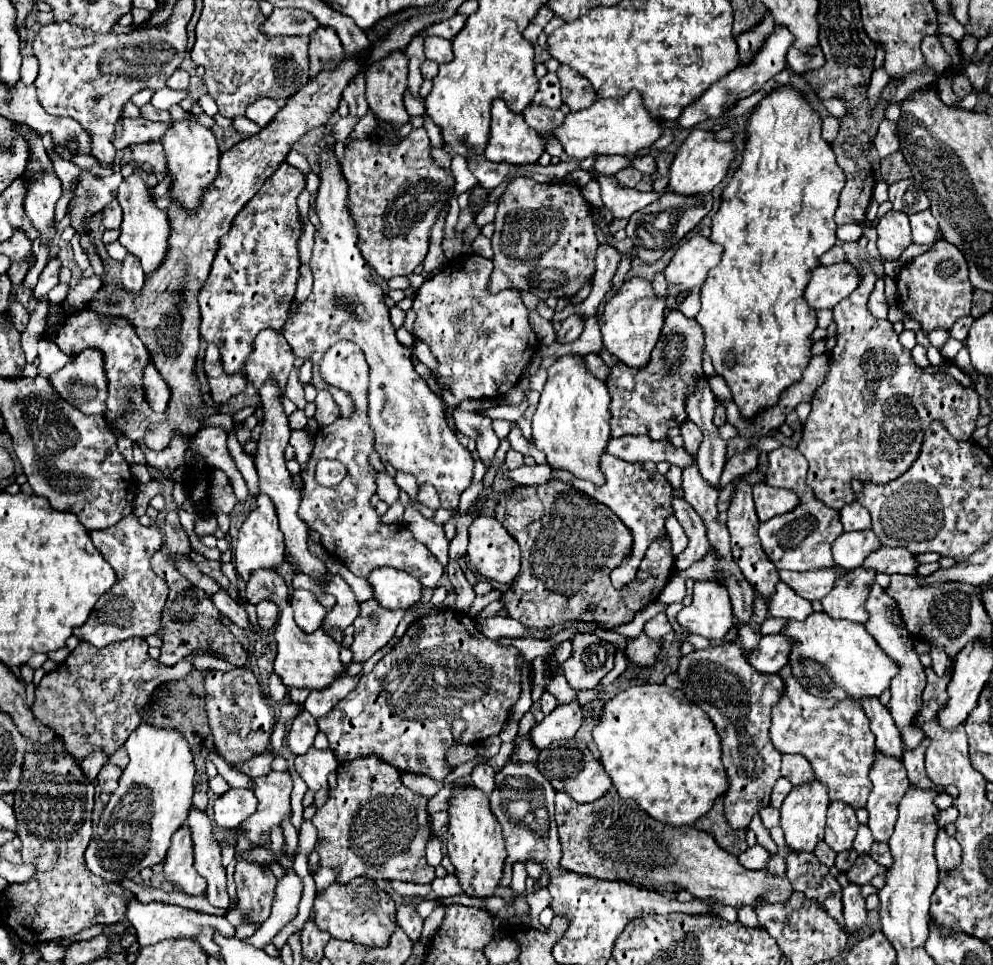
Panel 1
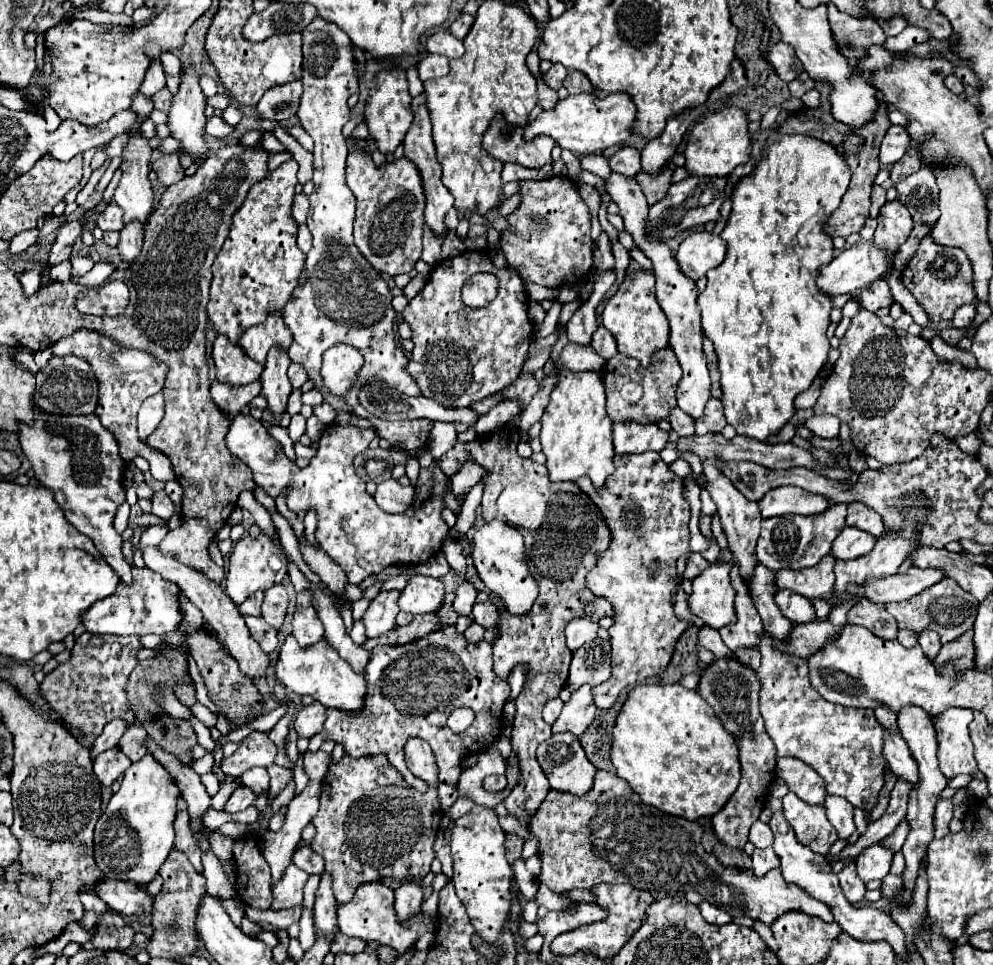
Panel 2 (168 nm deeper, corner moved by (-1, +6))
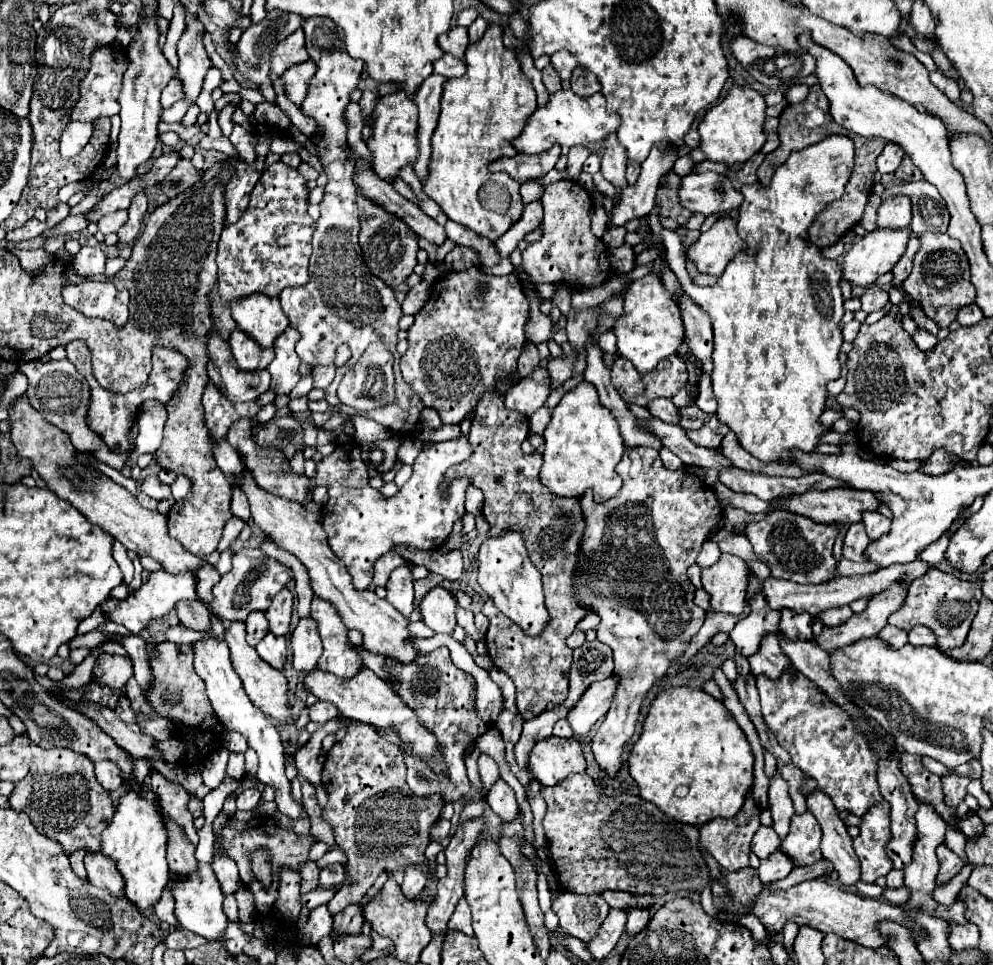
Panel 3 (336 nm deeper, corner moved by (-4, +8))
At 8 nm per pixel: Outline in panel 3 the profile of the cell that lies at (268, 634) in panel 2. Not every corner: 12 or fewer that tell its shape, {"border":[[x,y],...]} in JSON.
{"border":[[271,632],[257,644],[257,654],[281,670],[287,642]]}

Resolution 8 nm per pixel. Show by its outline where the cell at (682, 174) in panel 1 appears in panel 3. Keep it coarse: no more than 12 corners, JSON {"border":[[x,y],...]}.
{"border":[[733,86],[697,128],[715,164],[747,162],[765,144],[767,104]]}

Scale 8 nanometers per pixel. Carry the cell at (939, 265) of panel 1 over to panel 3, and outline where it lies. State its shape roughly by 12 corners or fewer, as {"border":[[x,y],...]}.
{"border":[[923,232],[903,288],[949,328],[975,300],[959,240]]}

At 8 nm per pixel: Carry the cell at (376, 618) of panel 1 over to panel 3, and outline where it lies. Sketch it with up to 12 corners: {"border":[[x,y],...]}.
{"border":[[409,566],[393,570],[387,600],[409,616],[413,604],[413,576]]}

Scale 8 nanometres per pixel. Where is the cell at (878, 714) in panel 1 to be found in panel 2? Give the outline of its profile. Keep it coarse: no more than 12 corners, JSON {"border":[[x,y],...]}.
{"border":[[884,728],[884,758],[898,780],[918,782],[918,764],[900,734]]}

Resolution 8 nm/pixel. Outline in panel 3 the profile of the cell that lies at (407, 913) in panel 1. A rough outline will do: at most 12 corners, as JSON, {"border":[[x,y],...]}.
{"border":[[409,866],[401,884],[403,896],[409,900],[423,892],[423,870]]}

